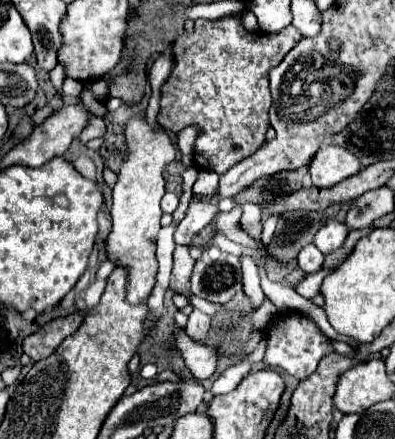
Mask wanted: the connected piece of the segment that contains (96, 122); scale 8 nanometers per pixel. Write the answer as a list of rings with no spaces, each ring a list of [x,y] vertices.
[[[92,118],[92,122],[88,124],[88,128],[80,134],[80,142],[86,144],[88,140],[100,138],[100,136],[104,136],[104,134],[106,134],[106,124],[104,124],[104,120],[102,120],[102,118]]]

